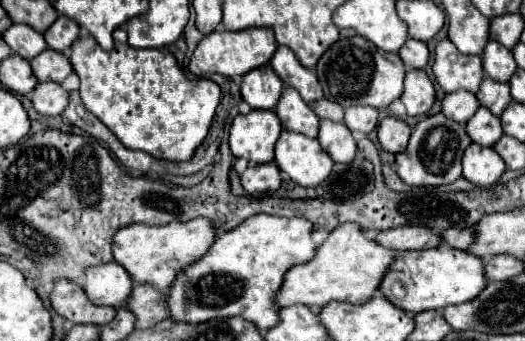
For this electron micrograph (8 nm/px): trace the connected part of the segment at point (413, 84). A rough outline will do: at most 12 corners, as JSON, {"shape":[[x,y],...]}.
{"shape":[[409,70],[401,102],[407,116],[427,114],[435,88],[425,70]]}

